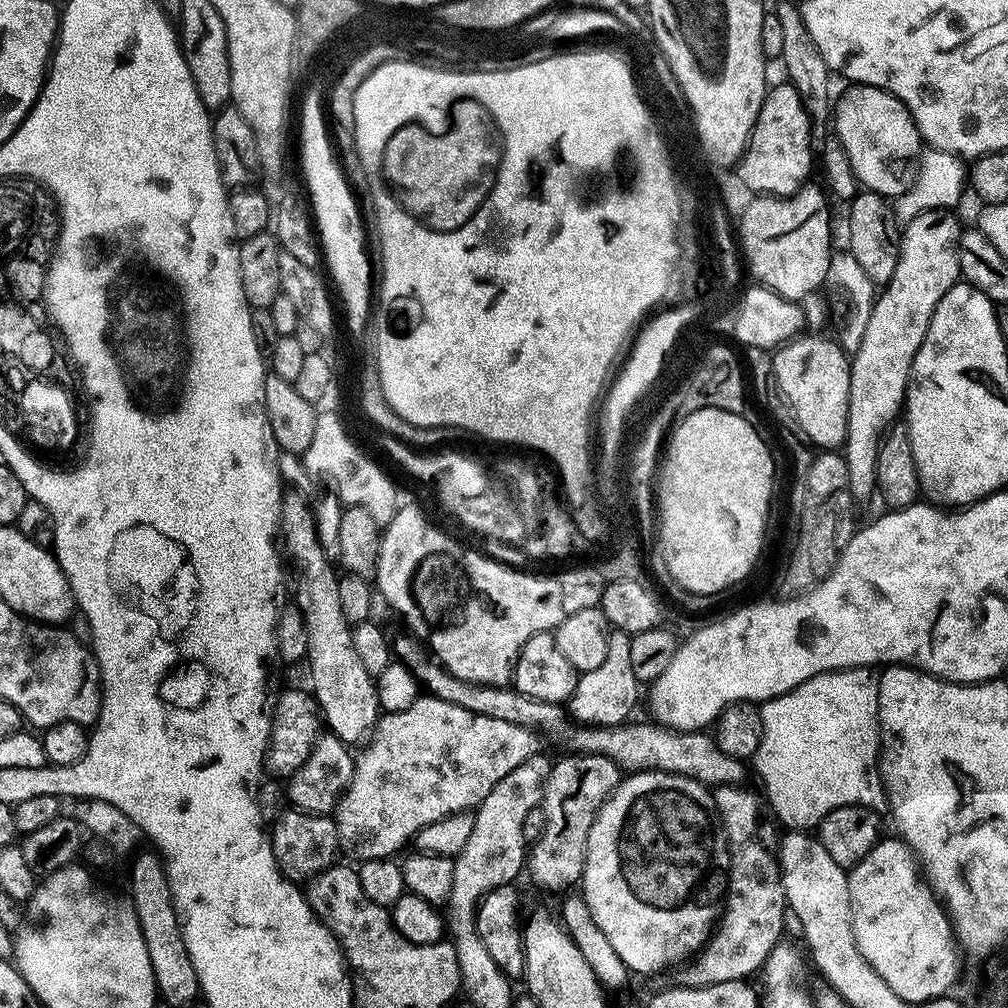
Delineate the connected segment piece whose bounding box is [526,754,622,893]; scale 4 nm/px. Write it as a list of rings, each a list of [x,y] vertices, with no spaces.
[[[575,754],[565,755],[565,760],[556,760],[552,765],[552,774],[548,779],[546,794],[542,811],[546,818],[544,833],[540,839],[530,848],[530,859],[526,868],[540,888],[548,892],[564,892],[581,883],[584,878],[584,867],[588,861],[588,843],[590,842],[590,830],[598,818],[598,814],[604,809],[606,803],[622,783],[622,769],[610,758],[605,756],[577,756]]]

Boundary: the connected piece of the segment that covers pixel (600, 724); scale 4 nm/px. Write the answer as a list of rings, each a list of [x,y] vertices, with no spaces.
[[[609,648],[609,657],[598,670],[583,673],[577,682],[575,696],[570,701],[570,716],[577,725],[595,726],[597,728],[619,728],[631,721],[636,712],[636,703],[640,700],[642,686],[638,678],[634,678],[632,656],[628,656],[628,648]]]

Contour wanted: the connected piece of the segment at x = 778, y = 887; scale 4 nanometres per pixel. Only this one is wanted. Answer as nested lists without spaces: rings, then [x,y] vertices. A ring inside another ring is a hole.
[[[731,784],[715,789],[716,812],[720,816],[720,824],[728,839],[732,874],[728,878],[728,894],[722,909],[722,915],[707,944],[700,949],[691,962],[685,963],[679,969],[681,988],[709,988],[722,986],[722,982],[747,981],[763,969],[770,954],[784,939],[784,915],[788,916],[790,909],[786,890],[783,886],[783,870],[780,868],[780,853],[778,851],[777,825],[762,799],[761,793],[751,792],[748,786]]]

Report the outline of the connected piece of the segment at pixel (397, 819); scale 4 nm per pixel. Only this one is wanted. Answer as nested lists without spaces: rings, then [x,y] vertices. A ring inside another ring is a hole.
[[[427,694],[421,695],[420,700],[414,702],[414,706],[410,706],[410,710],[406,710],[402,714],[381,715],[375,735],[361,751],[365,752],[356,756],[356,773],[352,779],[352,785],[349,786],[346,795],[340,799],[340,806],[334,813],[338,834],[340,835],[341,849],[347,855],[349,852],[354,859],[358,860],[357,862],[399,857],[399,852],[407,844],[411,845],[416,836],[426,830],[427,827],[434,826],[435,823],[449,819],[451,816],[471,813],[473,810],[480,809],[482,802],[486,802],[486,798],[490,798],[490,790],[494,790],[494,786],[498,786],[498,782],[502,782],[502,778],[506,778],[506,774],[514,774],[514,770],[518,770],[518,766],[530,762],[530,758],[541,755],[540,740],[541,737],[529,728],[523,728],[510,722],[502,722],[498,718],[482,718],[482,714],[470,714],[470,710],[462,710],[462,706],[450,706],[450,702],[436,700]]]

